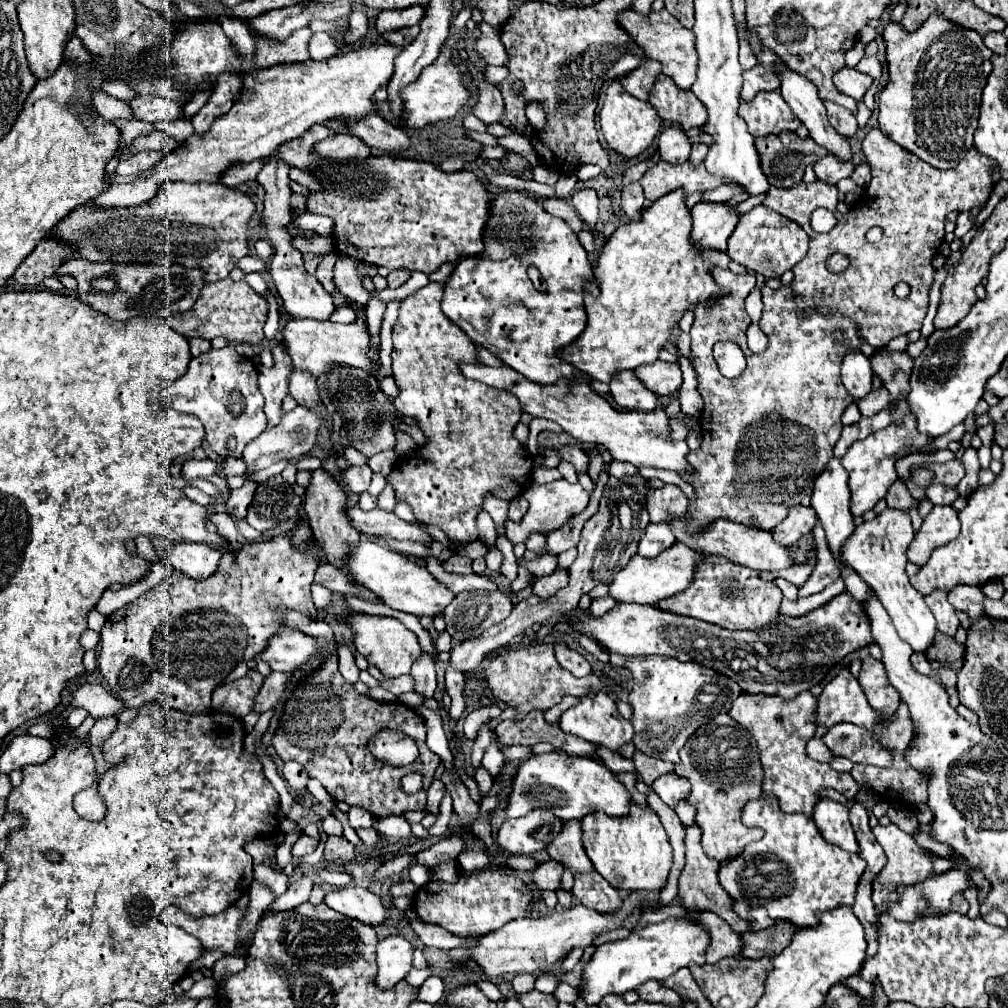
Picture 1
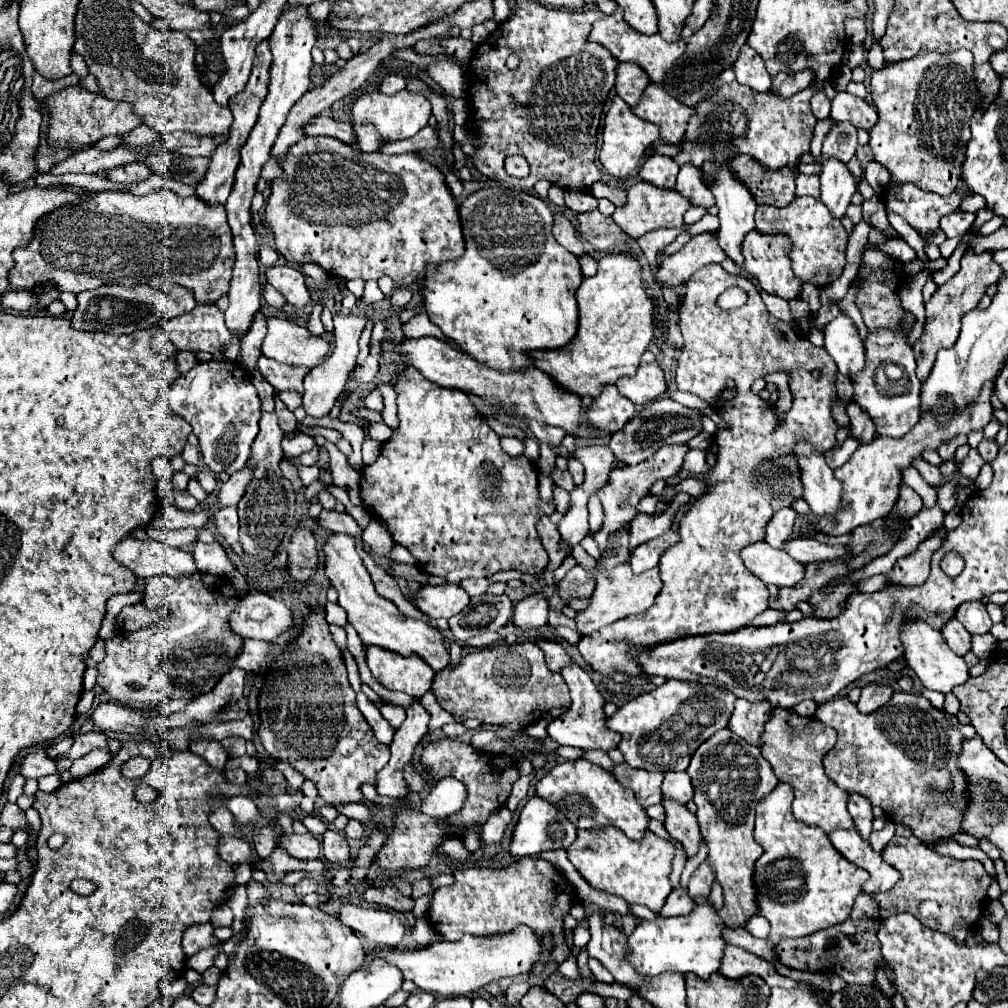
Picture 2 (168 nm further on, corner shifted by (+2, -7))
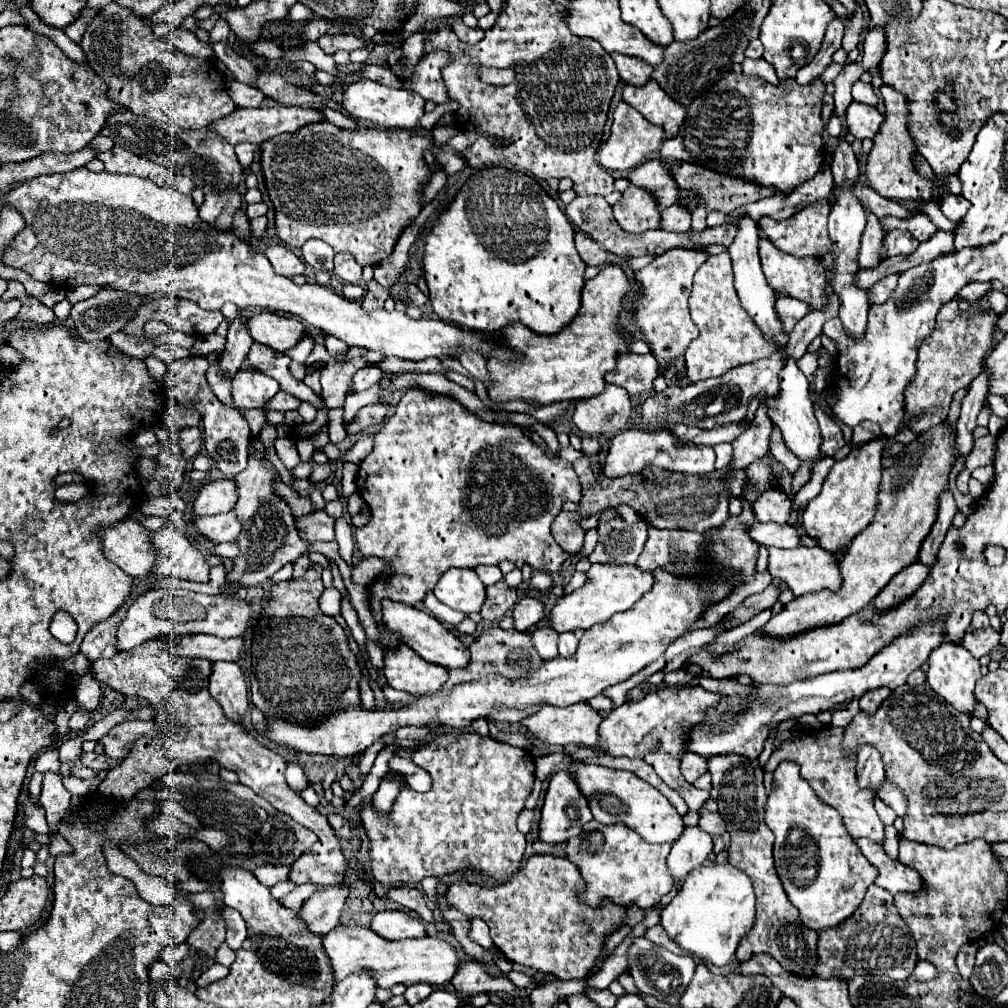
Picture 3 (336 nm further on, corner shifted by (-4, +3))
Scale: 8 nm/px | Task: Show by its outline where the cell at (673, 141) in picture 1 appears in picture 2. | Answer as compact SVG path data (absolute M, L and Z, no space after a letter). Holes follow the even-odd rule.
M654 154L642 164L640 178L658 188L674 188L678 172L680 172L680 166L670 156Z

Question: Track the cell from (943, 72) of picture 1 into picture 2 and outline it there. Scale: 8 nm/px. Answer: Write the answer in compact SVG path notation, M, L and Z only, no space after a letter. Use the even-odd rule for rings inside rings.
M968 50L950 54L926 52L918 58L896 62L872 72L870 96L878 112L878 124L874 126L874 130L870 130L870 150L874 154L874 160L890 172L894 184L910 182L920 190L930 190L942 196L950 196L956 190L966 142L970 140L970 122L978 102L978 90L972 72L972 56L968 54Z

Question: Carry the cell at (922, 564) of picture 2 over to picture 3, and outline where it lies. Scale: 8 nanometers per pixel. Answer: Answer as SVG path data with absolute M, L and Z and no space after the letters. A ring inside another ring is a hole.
M918 560L910 566L906 566L902 572L898 572L884 588L882 592L872 600L870 606L874 606L876 610L882 608L892 608L896 604L900 604L900 600L904 600L904 596L910 596L928 576L930 566L928 564L920 564Z

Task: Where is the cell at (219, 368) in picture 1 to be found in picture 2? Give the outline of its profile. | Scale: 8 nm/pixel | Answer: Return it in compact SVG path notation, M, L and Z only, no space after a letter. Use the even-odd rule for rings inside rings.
M228 360L198 362L190 372L174 380L166 398L174 414L192 426L200 440L202 460L214 474L234 474L246 466L260 422L260 398L248 372Z

